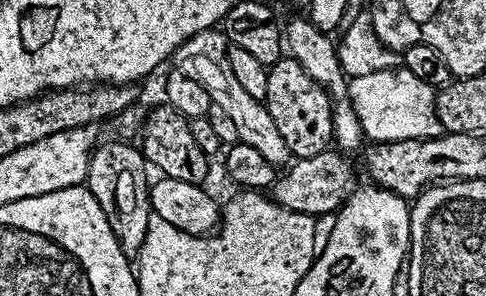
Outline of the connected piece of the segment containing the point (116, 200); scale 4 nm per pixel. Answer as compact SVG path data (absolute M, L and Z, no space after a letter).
M111 139L108 143L100 142L92 150L85 186L93 193L97 205L101 205L101 213L105 213L105 221L109 221L119 248L127 256L135 257L145 241L149 217L153 214L149 178L147 179L149 167L143 158L142 150L136 144L134 147L131 141L119 139Z

